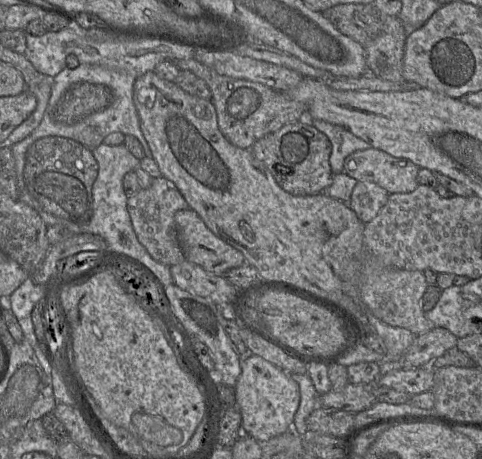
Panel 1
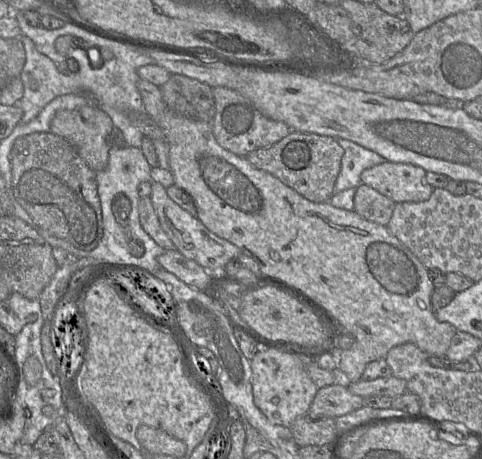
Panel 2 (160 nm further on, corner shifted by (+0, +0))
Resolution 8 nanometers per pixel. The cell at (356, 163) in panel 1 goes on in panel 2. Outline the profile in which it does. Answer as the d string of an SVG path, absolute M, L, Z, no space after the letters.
M385 161L365 169L360 179L362 184L395 203L423 202L430 198L434 190L426 180L426 172L412 164Z

